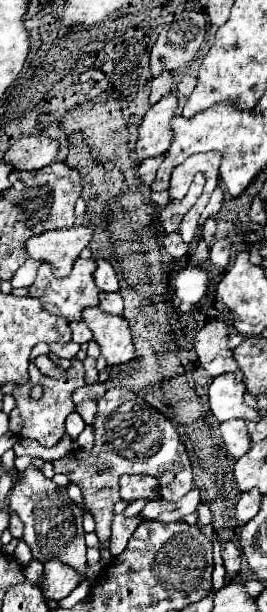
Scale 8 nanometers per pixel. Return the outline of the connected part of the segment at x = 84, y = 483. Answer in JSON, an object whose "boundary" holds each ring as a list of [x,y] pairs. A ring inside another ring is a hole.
{"boundary":[[[113,387],[95,399],[97,417],[95,417],[95,445],[87,451],[71,451],[67,457],[53,461],[55,473],[63,473],[71,483],[79,485],[85,506],[95,521],[95,533],[101,541],[101,561],[111,559],[109,539],[111,539],[111,521],[115,517],[113,507],[119,501],[119,477],[127,473],[151,475],[159,479],[159,493],[167,501],[181,499],[189,489],[193,489],[193,465],[181,435],[173,421],[149,405],[143,397],[133,393],[127,387]]]}

